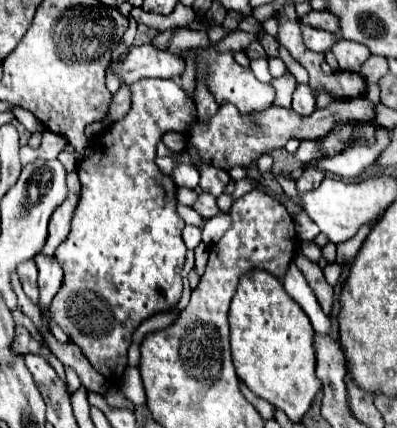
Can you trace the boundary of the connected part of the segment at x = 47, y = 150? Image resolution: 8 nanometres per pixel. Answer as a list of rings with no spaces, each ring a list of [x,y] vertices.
[[[45,130],[39,147],[22,147],[22,165],[34,161],[34,159],[54,159],[67,145],[67,140],[61,135]]]

